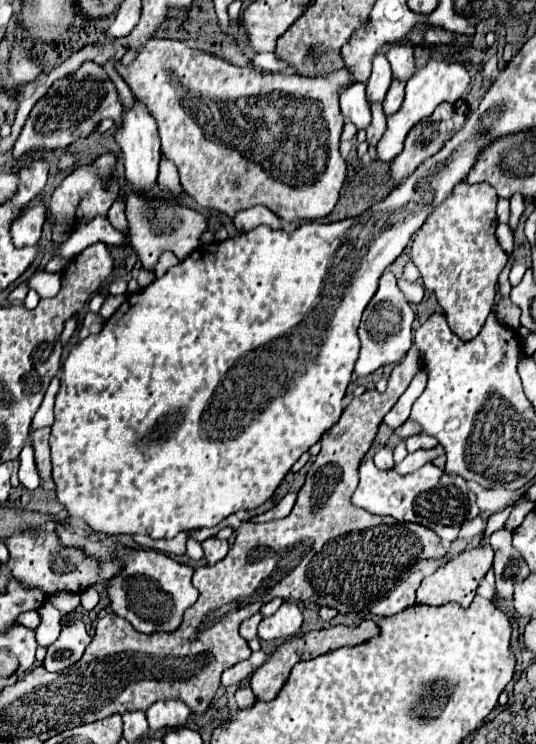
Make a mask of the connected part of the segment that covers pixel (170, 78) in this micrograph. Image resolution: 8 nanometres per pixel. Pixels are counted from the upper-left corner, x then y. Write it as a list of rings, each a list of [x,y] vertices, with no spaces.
[[[152,38],[152,42],[148,42],[148,46],[144,46],[144,50],[140,50],[140,56],[136,56],[136,60],[132,64],[120,66],[120,62],[118,62],[116,68],[122,74],[122,78],[126,80],[126,84],[130,86],[130,90],[134,92],[134,96],[140,102],[144,102],[148,112],[154,116],[154,120],[158,124],[160,140],[162,140],[162,156],[176,164],[184,190],[202,208],[218,210],[220,214],[234,220],[234,216],[240,210],[252,208],[256,204],[264,204],[272,212],[276,212],[284,222],[290,222],[290,224],[306,222],[306,220],[318,220],[318,218],[324,218],[332,212],[332,208],[338,200],[338,192],[340,192],[340,188],[346,180],[346,160],[340,156],[340,150],[338,150],[340,134],[342,134],[342,126],[344,126],[344,114],[340,110],[338,100],[340,100],[340,94],[344,92],[344,88],[348,88],[352,84],[352,74],[348,72],[348,68],[346,70],[342,68],[336,74],[328,74],[326,78],[304,78],[304,76],[298,76],[298,74],[288,74],[286,76],[286,74],[280,74],[280,72],[258,74],[252,66],[234,66],[234,64],[230,64],[222,58],[216,58],[208,52],[194,50],[194,48],[190,48],[188,44],[184,44],[180,40],[164,40],[164,38]]]

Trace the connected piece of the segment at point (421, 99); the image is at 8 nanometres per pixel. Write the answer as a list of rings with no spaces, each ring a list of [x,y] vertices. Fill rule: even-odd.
[[[432,58],[426,66],[422,66],[408,82],[406,82],[406,98],[404,98],[404,104],[402,108],[392,114],[388,118],[388,130],[384,132],[382,140],[378,142],[376,150],[378,150],[378,160],[382,162],[390,162],[396,154],[400,154],[402,150],[402,142],[408,134],[408,130],[420,122],[422,118],[428,118],[436,106],[440,102],[450,102],[454,104],[458,98],[462,98],[462,94],[468,90],[468,84],[470,84],[470,74],[468,74],[468,68],[464,62],[456,60],[456,58]]]

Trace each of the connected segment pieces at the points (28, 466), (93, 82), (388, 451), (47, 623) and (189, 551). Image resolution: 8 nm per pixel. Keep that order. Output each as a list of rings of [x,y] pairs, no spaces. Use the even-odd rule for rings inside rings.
[[[28,442],[20,452],[20,472],[18,472],[18,476],[20,476],[20,484],[28,490],[36,490],[40,486],[40,474],[36,470],[32,442]]]
[[[84,62],[70,78],[56,80],[44,98],[32,108],[16,144],[14,160],[20,160],[30,150],[60,150],[70,146],[78,138],[86,138],[102,118],[112,118],[116,124],[122,124],[124,108],[118,100],[116,88],[104,68],[96,62]]]
[[[382,446],[378,452],[376,452],[376,456],[374,456],[374,464],[378,466],[378,468],[392,468],[392,448],[390,446]]]
[[[46,600],[44,606],[38,610],[40,616],[42,616],[42,622],[40,626],[36,628],[36,638],[38,638],[38,644],[40,646],[50,646],[52,640],[60,634],[62,626],[60,626],[60,618],[62,614]]]
[[[188,534],[186,542],[186,554],[192,558],[194,562],[198,562],[200,558],[204,557],[204,551],[201,543],[195,540],[190,534]]]

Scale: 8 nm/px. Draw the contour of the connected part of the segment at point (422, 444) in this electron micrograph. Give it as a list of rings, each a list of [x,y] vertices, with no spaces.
[[[427,434],[414,435],[405,440],[405,444],[409,453],[413,453],[420,448],[433,448],[439,442],[436,438]]]

